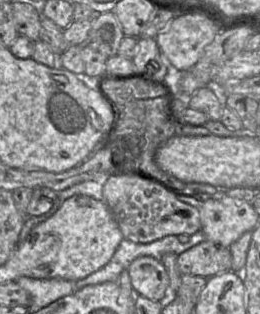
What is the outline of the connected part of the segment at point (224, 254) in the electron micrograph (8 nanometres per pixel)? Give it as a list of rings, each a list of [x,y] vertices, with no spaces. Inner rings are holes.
[[[204,241],[178,255],[177,268],[181,275],[210,278],[231,271],[232,256],[229,247]]]

